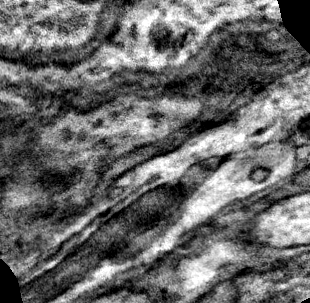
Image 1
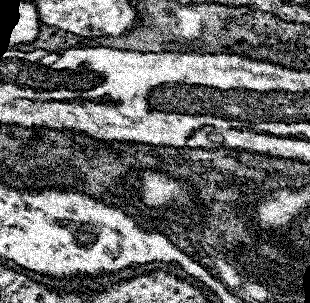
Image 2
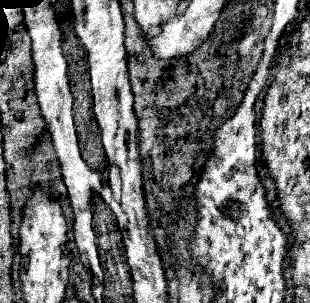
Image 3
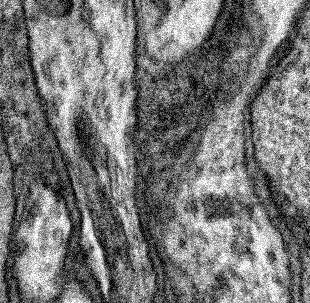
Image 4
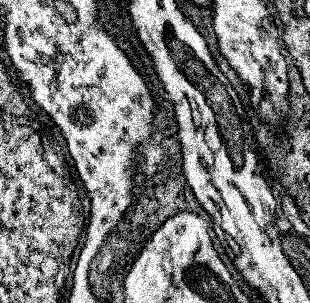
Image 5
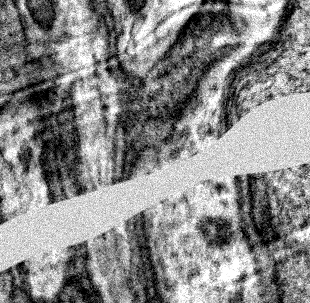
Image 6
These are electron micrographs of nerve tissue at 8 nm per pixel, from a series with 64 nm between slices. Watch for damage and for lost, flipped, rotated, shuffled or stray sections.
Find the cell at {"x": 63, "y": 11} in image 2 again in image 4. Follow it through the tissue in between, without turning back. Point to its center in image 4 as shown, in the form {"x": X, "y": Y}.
{"x": 43, "y": 234}

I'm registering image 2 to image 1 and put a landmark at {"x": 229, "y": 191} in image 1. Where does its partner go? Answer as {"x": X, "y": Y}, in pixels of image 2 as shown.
{"x": 114, "y": 68}

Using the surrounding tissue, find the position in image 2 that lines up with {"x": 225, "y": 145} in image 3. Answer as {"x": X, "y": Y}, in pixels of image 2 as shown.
{"x": 148, "y": 225}

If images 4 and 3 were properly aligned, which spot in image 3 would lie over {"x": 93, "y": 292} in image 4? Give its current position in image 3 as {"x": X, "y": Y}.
{"x": 88, "y": 293}

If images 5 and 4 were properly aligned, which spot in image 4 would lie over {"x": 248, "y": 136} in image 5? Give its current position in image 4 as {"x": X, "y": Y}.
{"x": 64, "y": 141}

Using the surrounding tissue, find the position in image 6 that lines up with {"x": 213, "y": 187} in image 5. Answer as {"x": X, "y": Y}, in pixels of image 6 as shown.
{"x": 100, "y": 77}

